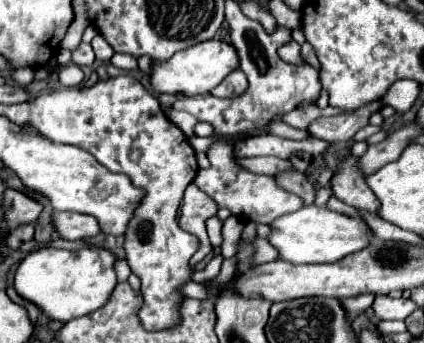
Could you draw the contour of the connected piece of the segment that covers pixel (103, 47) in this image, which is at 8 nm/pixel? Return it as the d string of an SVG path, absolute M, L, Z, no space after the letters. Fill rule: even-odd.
M99 33L93 41L91 41L91 45L93 45L93 51L95 51L95 57L99 59L99 61L109 61L111 57L113 57L113 47L105 41L105 37Z

